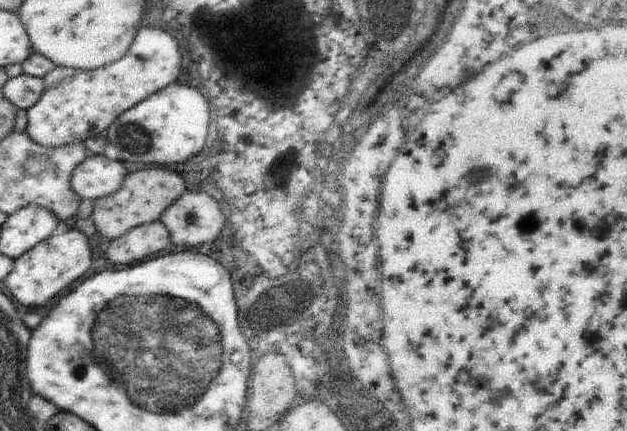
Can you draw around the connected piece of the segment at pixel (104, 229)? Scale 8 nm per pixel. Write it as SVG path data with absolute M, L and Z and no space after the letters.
M156 166L146 170L137 170L126 175L119 191L94 200L90 219L103 236L113 241L129 233L133 228L159 220L161 214L186 191L185 178L176 171L170 172L165 167Z

